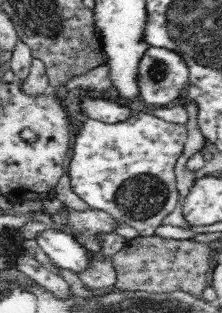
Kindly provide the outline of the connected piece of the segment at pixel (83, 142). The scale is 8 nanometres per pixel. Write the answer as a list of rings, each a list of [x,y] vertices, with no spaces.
[[[143,110],[139,113],[133,112],[132,116],[129,117],[127,121],[121,121],[121,123],[108,124],[87,118],[82,123],[79,123],[76,130],[72,133],[73,149],[71,149],[71,151],[73,151],[73,155],[71,155],[71,159],[69,159],[69,167],[67,167],[66,173],[70,179],[71,189],[73,190],[73,193],[75,193],[79,199],[83,199],[90,208],[106,211],[119,223],[127,223],[127,225],[131,225],[131,227],[134,227],[137,230],[139,236],[155,236],[155,229],[159,227],[163,217],[170,214],[178,202],[179,194],[178,186],[175,184],[175,164],[183,152],[183,144],[186,139],[187,127],[185,124],[171,123],[153,115],[149,115]]]

